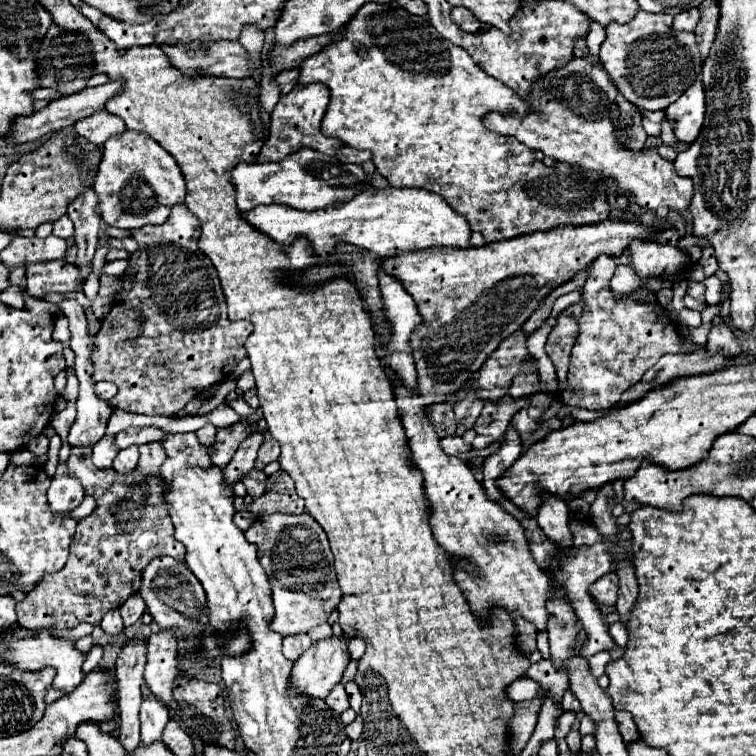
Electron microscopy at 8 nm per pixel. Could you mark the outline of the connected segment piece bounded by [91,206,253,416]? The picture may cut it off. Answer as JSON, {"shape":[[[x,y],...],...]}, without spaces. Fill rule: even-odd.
{"shape":[[[185,206],[173,208],[165,224],[131,230],[131,236],[139,242],[139,250],[129,256],[127,268],[127,272],[137,274],[135,286],[125,298],[119,298],[119,302],[113,304],[101,330],[95,334],[95,350],[91,356],[95,364],[93,380],[109,380],[119,388],[115,398],[109,400],[113,408],[149,416],[177,416],[191,398],[201,394],[207,386],[219,384],[233,366],[247,356],[243,342],[253,332],[253,326],[249,322],[231,322],[227,318],[217,270],[197,248],[201,236],[199,220]],[[139,324],[143,324],[141,336],[137,334]]]}

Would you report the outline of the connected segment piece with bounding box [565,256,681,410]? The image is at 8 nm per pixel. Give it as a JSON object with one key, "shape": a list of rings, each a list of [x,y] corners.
{"shape":[[[599,256],[587,267],[587,282],[583,286],[583,302],[585,310],[579,320],[579,338],[571,352],[571,370],[569,370],[569,384],[573,388],[573,400],[565,402],[569,406],[581,406],[587,410],[601,410],[611,408],[621,394],[637,384],[643,374],[667,352],[675,354],[681,350],[679,334],[675,332],[675,324],[663,316],[661,308],[655,308],[651,304],[635,302],[635,300],[615,300],[609,290],[609,280],[615,272],[615,260],[611,256]]]}

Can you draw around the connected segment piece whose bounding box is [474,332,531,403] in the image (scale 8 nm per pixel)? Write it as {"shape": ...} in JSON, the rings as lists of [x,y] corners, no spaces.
{"shape":[[[515,332],[491,354],[491,360],[487,360],[487,364],[483,364],[479,370],[477,388],[474,389],[477,398],[495,403],[509,395],[509,384],[513,376],[519,374],[519,362],[525,358],[531,358],[525,348],[525,334]]]}

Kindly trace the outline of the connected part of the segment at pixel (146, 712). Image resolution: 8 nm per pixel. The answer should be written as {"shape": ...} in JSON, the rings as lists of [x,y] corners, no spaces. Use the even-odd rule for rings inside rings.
{"shape":[[[143,698],[141,704],[141,742],[151,744],[161,740],[161,732],[169,720],[169,710],[155,698]]]}

